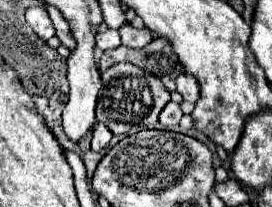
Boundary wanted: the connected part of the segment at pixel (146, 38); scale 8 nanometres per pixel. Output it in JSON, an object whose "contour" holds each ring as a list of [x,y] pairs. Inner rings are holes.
{"contour":[[[129,22],[123,24],[123,28],[119,28],[119,32],[121,32],[121,42],[131,48],[143,48],[145,44],[149,44],[153,40],[153,34],[149,28],[137,30]]]}

